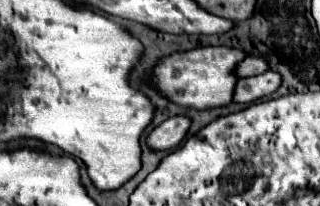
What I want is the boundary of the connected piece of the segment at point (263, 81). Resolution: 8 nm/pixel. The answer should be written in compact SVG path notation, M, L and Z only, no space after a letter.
M265 72L259 76L251 76L251 78L241 78L237 82L237 90L235 90L235 102L253 102L259 98L265 98L269 94L273 94L279 86L281 86L283 78L279 72Z

